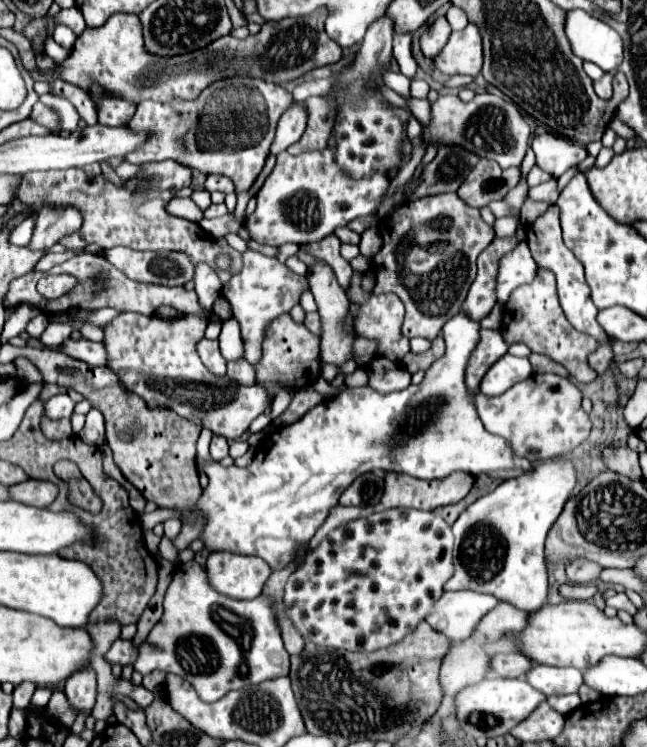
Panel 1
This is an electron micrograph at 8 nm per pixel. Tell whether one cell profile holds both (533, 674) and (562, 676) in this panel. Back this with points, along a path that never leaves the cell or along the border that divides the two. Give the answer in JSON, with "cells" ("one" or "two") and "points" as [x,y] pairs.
{"cells":"one","points":[[547,679]]}

